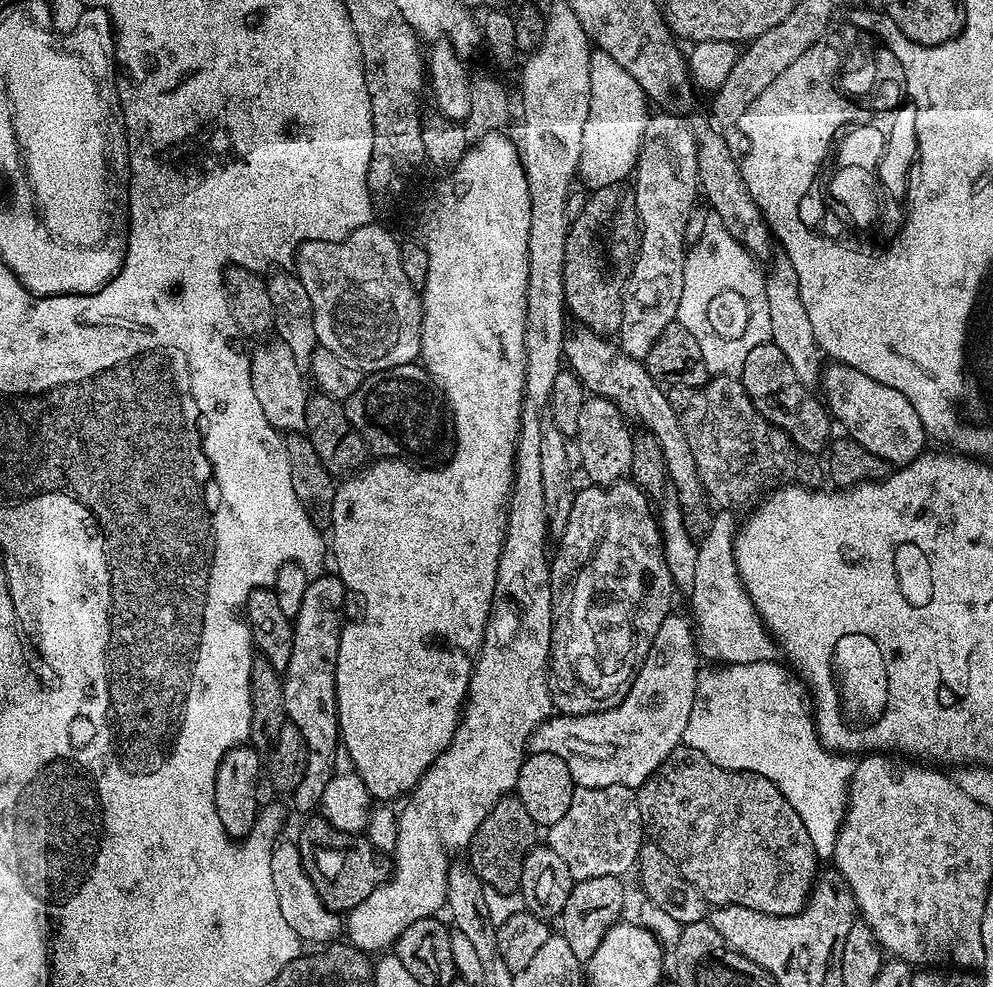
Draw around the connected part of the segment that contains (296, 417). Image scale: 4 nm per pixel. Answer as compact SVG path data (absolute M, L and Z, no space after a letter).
M268 338L257 344L260 345L250 352L250 382L262 406L262 414L266 414L266 422L270 422L270 426L274 426L281 434L303 433L310 388L302 365L294 360L289 346L284 345L280 339Z

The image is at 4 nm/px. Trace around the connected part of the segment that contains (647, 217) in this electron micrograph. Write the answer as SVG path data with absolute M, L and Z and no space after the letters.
M668 110L661 111L664 112L661 116L653 115L648 122L648 129L646 130L646 134L644 135L644 141L642 142L642 146L640 147L640 155L636 158L636 167L634 169L634 181L636 180L636 184L634 183L634 191L636 193L636 209L638 210L638 218L640 219L640 245L638 246L638 254L636 255L636 261L634 262L634 266L632 267L632 273L628 275L628 285L624 287L624 305L622 306L622 326L620 327L618 333L618 343L620 348L622 349L627 356L630 358L634 358L635 360L639 360L641 362L647 361L648 355L650 354L650 346L654 346L654 342L658 342L658 338L662 334L662 330L666 330L666 326L670 326L676 320L676 315L678 314L678 302L682 298L682 274L684 273L684 258L686 255L686 243L684 244L684 239L688 236L688 219L692 216L692 207L696 204L696 192L698 196L698 189L700 188L700 175L698 174L698 150L696 149L696 133L694 131L693 125L691 123L688 124L683 120L680 116L671 116L668 113Z

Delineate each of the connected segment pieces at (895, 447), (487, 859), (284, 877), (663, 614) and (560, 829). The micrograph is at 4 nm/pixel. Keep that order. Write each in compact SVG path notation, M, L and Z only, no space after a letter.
M832 362L823 369L823 401L835 423L845 428L847 439L866 446L872 454L878 454L894 466L909 464L920 453L925 451L926 433L918 410L910 406L906 394L894 390L894 386L882 386L870 374L854 370L850 366Z
M514 794L506 795L496 803L494 810L490 810L490 814L486 814L486 818L482 818L482 826L478 826L466 849L467 863L483 885L506 893L515 892L522 882L522 862L537 843L536 832L538 825L530 818L526 806L522 806Z
M287 838L281 839L272 849L270 858L270 874L274 874L274 890L278 894L278 906L282 906L282 918L298 934L301 941L312 943L312 946L327 946L339 941L342 936L342 916L332 912L318 898L312 880L306 874L304 863L300 857L300 845Z
M625 478L619 480L617 484L610 484L607 486L584 486L584 489L577 491L573 498L573 505L570 506L569 520L566 522L566 526L563 532L559 533L558 540L560 545L556 548L556 557L553 555L550 560L550 567L552 573L550 574L550 582L552 583L552 654L550 657L550 679L548 682L548 689L552 691L552 707L557 713L565 716L585 716L591 712L604 712L608 708L618 706L626 698L626 694L630 690L632 685L632 679L636 676L636 672L642 666L642 662L646 658L646 654L650 654L650 646L654 642L654 638L658 634L658 626L662 626L662 622L673 611L672 608L672 592L674 593L674 585L672 583L672 576L670 570L667 568L666 558L664 557L664 540L661 536L661 528L658 523L657 513L652 512L654 507L653 501L643 492L637 484L633 483L631 479Z
M577 785L573 789L571 794L570 807L566 812L565 817L563 817L561 821L549 825L549 828L547 829L548 837L546 837L546 843L548 847L554 850L556 854L558 854L558 858L561 858L562 862L566 863L567 868L570 870L573 881L585 881L589 878L612 876L623 877L631 867L633 869L637 865L641 846L644 843L646 836L646 829L644 827L644 823L641 821L641 808L638 806L636 793L637 791L635 789L626 786L582 787Z

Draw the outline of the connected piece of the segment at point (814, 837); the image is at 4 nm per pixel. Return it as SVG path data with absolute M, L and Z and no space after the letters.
M767 660L709 667L712 669L709 672L707 669L697 679L694 710L690 710L683 743L694 750L702 750L702 754L718 766L732 772L759 772L774 782L778 790L788 797L790 806L798 810L806 826L806 834L810 834L810 842L814 842L817 857L832 858L836 854L840 828L844 825L844 813L848 810L848 787L852 784L854 760L851 755L837 754L825 748L816 732L814 708L804 681L795 671L781 664Z

